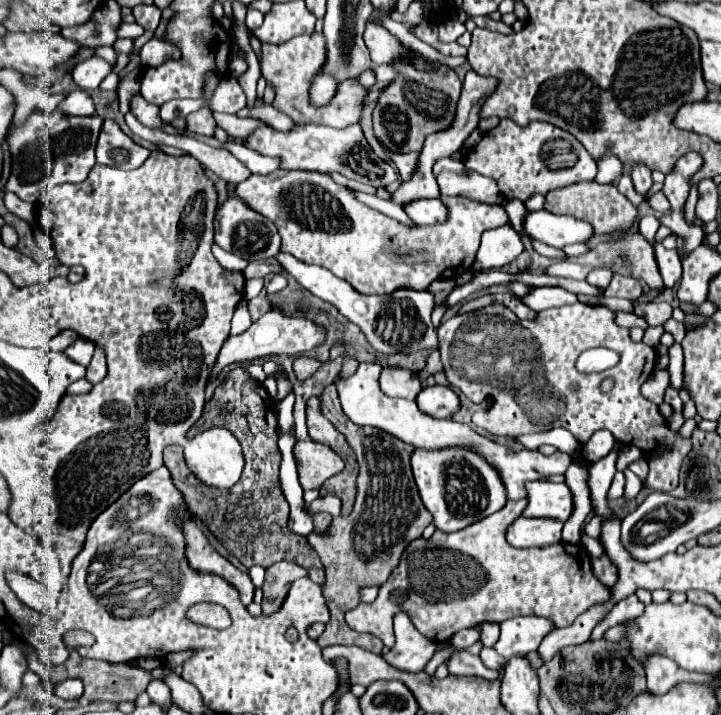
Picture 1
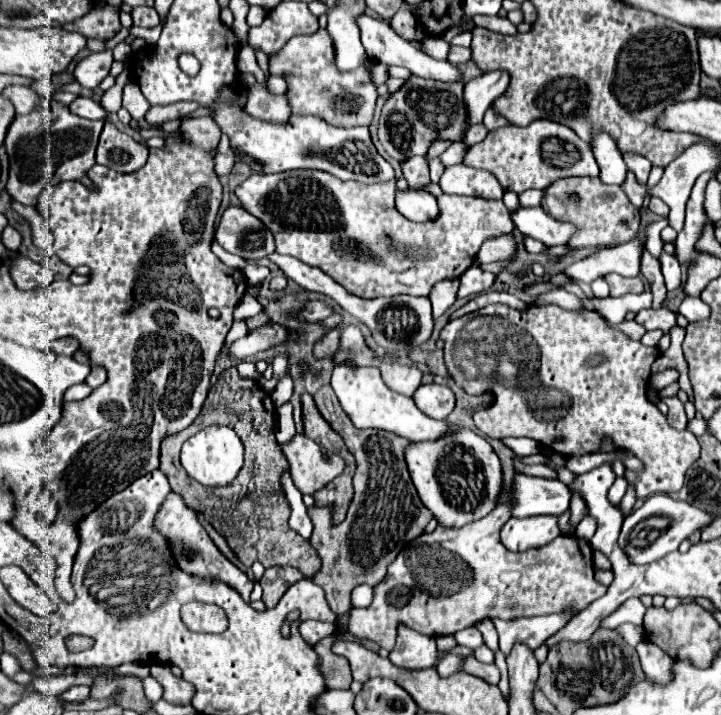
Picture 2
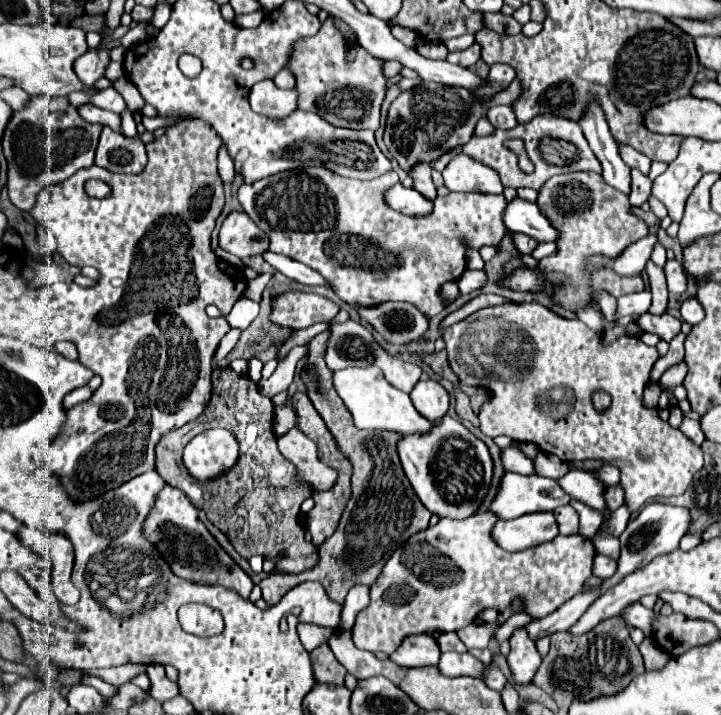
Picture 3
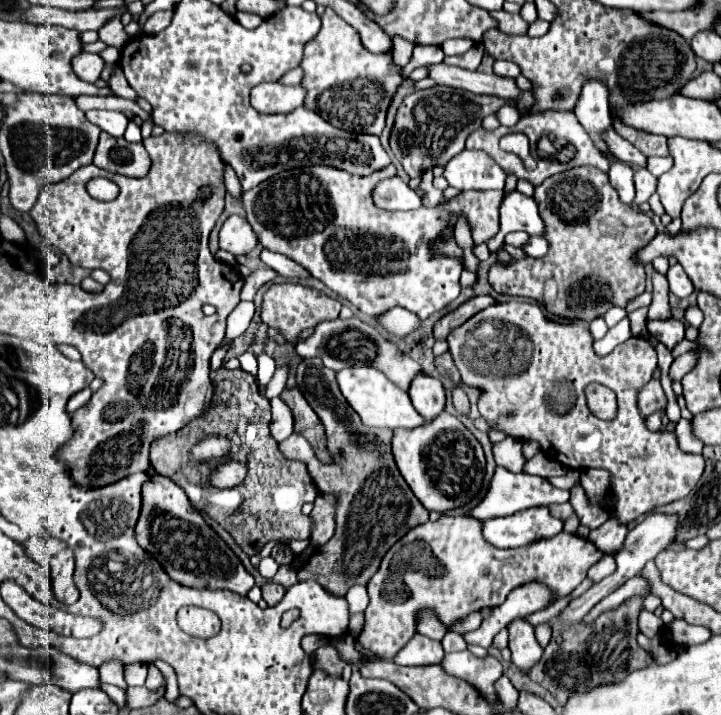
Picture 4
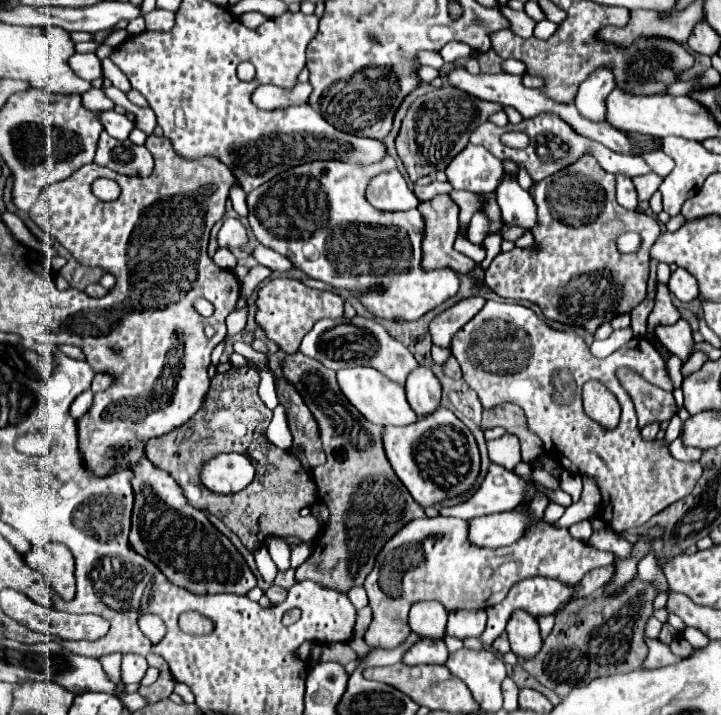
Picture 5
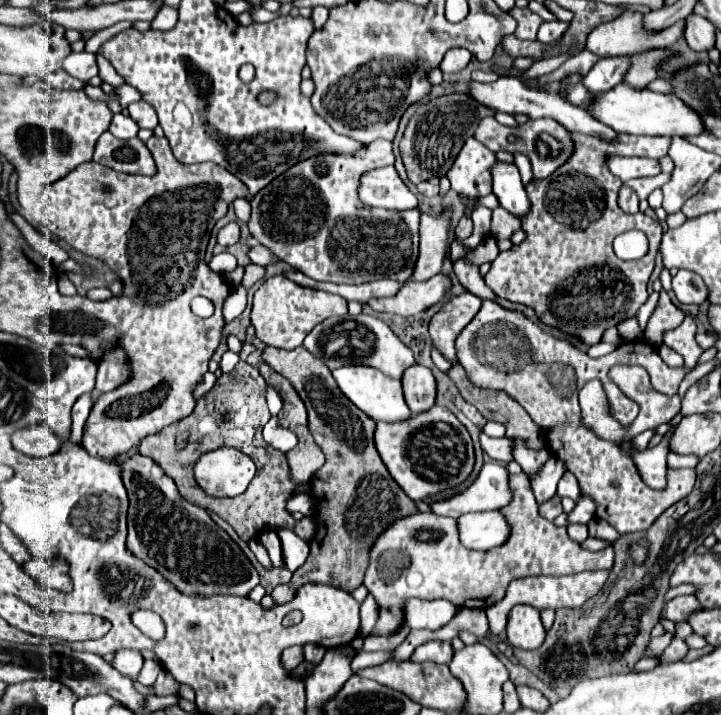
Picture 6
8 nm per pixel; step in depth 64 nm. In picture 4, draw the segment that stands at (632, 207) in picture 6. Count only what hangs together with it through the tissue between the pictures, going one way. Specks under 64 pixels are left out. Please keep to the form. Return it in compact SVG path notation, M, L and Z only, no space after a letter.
M616 162L616 164L612 164L608 176L610 176L610 184L616 188L620 200L624 204L632 204L634 194L636 194L634 192L634 180L632 180L632 168L624 166L622 162Z

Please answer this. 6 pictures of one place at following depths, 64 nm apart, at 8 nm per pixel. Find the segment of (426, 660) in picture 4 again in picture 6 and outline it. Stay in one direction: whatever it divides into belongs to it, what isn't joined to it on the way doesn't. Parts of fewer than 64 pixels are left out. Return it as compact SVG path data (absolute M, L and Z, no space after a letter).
M426 642L418 646L412 654L412 662L436 662L436 664L450 664L454 656L450 642Z

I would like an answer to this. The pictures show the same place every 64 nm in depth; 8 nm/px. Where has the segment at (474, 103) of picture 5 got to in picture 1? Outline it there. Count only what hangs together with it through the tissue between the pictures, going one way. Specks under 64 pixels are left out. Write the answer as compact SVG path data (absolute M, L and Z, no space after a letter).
M396 62L394 66L398 70L398 76L386 90L382 90L372 116L374 132L380 144L390 152L420 152L428 134L440 132L452 124L462 82L448 66L442 66L436 74L418 72L408 62Z

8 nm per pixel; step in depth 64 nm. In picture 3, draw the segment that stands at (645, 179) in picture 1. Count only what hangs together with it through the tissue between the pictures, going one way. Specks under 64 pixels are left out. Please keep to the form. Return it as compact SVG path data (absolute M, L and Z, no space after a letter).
M618 144L618 152L620 158L630 166L630 168L638 168L640 172L648 172L650 170L650 158L646 158L642 152L634 150L628 144Z

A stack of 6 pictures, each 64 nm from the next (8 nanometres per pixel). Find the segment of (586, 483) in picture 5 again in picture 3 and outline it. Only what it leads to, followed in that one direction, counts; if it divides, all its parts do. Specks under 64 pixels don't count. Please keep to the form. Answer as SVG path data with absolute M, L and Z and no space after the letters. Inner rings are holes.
M606 465L603 468L592 470L603 483L605 489L618 484L620 471L614 466ZM534 512L514 520L498 520L492 528L492 538L504 550L526 550L536 544L554 540L558 524L552 512Z

